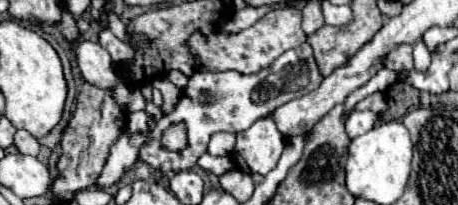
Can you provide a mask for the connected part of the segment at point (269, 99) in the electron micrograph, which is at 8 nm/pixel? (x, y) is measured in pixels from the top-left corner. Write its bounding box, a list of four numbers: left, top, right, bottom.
[139,44,323,172]

